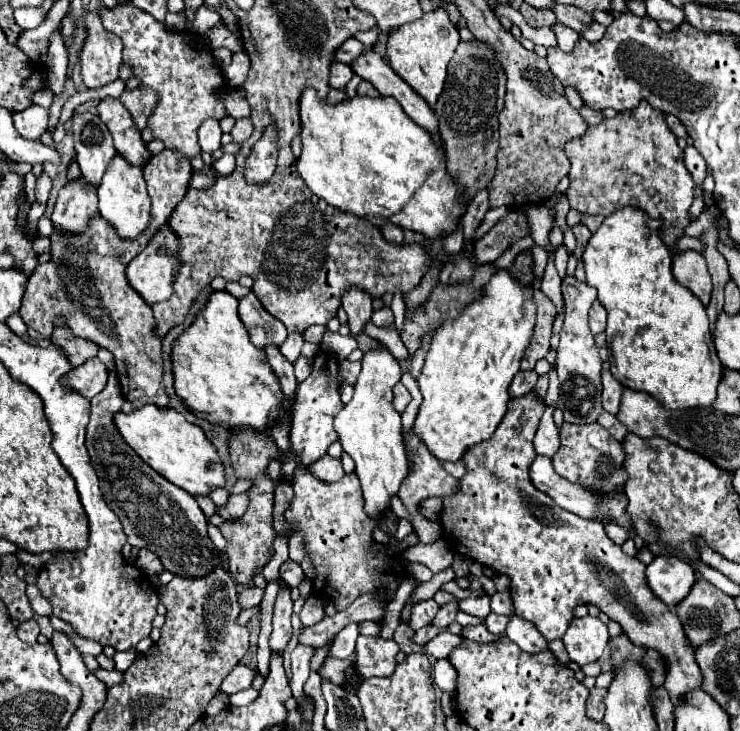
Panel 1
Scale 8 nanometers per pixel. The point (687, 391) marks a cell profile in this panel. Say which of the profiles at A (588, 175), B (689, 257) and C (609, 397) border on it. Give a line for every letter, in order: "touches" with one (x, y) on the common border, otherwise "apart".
A: touches (633, 207)
B: touches (684, 285)
C: touches (615, 378)

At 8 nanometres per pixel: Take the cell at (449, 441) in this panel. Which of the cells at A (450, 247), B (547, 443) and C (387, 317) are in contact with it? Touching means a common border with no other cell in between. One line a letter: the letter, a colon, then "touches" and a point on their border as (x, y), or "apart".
A: apart
B: apart
C: apart

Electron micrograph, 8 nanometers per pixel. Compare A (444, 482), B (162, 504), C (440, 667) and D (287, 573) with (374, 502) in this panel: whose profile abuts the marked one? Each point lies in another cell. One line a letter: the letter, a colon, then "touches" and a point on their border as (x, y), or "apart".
A: touches (403, 446)
B: apart
C: apart
D: apart

